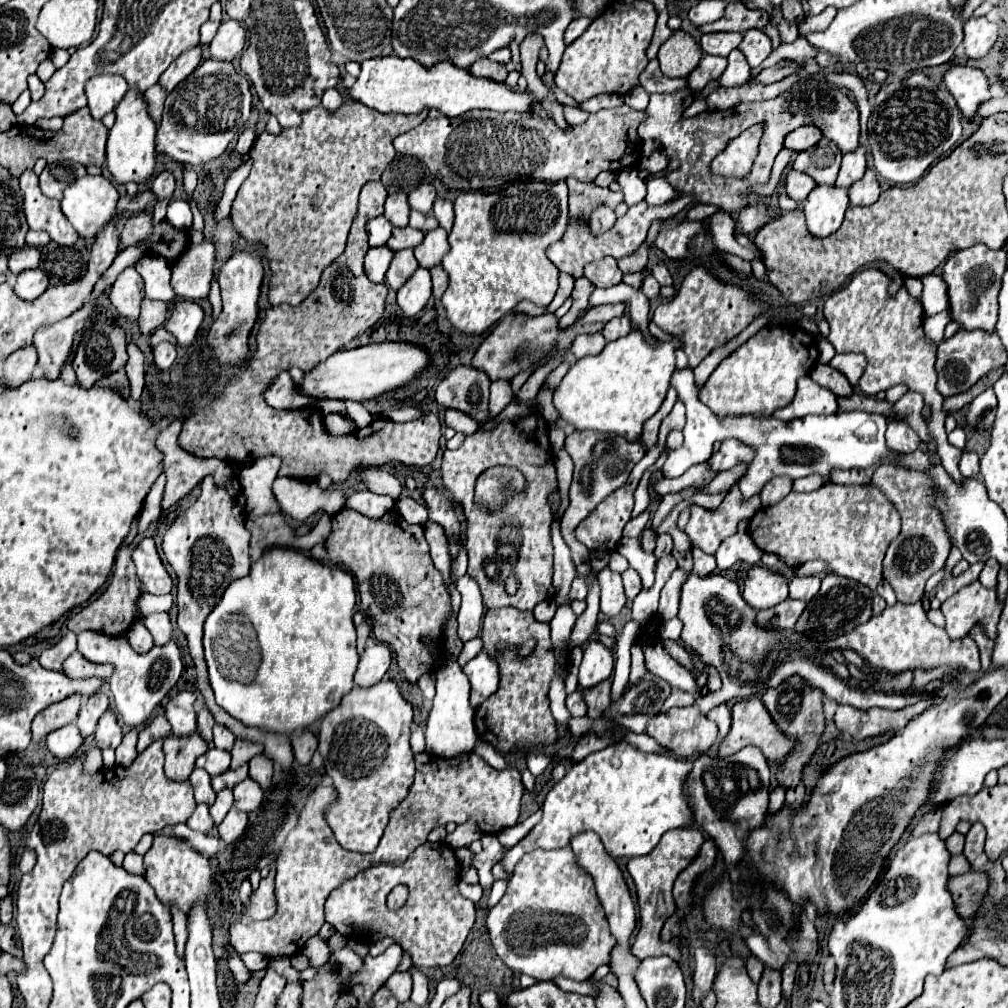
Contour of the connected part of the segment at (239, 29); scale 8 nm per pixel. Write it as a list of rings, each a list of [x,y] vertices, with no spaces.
[[[232,19],[222,21],[214,41],[210,43],[210,53],[218,61],[232,61],[236,55],[242,53],[246,45],[246,29]]]

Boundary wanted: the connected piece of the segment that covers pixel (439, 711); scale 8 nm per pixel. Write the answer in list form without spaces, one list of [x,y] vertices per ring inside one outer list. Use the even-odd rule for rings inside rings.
[[[448,659],[436,671],[436,697],[432,701],[432,711],[426,725],[426,751],[436,757],[452,759],[456,755],[470,753],[478,741],[474,727],[474,709],[470,707],[470,683],[456,659]]]

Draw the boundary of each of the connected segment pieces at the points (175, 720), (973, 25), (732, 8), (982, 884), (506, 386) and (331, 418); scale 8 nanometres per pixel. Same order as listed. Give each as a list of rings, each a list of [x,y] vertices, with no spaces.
[[[182,691],[172,697],[166,705],[166,719],[172,725],[172,735],[188,737],[196,731],[196,711],[194,711],[196,695],[192,691]]]
[[[972,17],[966,25],[964,25],[964,53],[972,59],[984,57],[988,55],[988,51],[992,49],[992,45],[998,39],[998,27],[996,23],[988,21],[986,17]]]
[[[728,3],[726,15],[706,27],[700,27],[702,33],[710,31],[748,31],[750,27],[764,29],[768,25],[768,13],[762,9],[748,9],[740,3]]]
[[[970,871],[950,879],[950,893],[960,905],[958,911],[964,919],[972,919],[980,909],[986,891],[990,887],[990,875],[984,871]]]
[[[494,381],[490,387],[490,417],[498,415],[512,401],[510,381]]]
[[[338,413],[326,415],[324,425],[330,431],[330,435],[350,435],[358,431],[358,425],[354,419],[344,419],[344,415],[338,415]]]

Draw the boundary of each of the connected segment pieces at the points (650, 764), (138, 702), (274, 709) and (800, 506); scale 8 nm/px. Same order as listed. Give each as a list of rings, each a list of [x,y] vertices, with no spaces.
[[[625,741],[590,753],[586,759],[570,767],[562,781],[558,781],[548,791],[546,801],[542,805],[542,821],[532,827],[522,841],[504,851],[500,865],[506,869],[506,877],[494,883],[488,907],[500,901],[516,863],[528,851],[562,849],[568,847],[574,835],[594,831],[600,835],[606,851],[612,857],[636,857],[650,853],[668,829],[692,825],[692,813],[682,795],[682,781],[688,771],[688,759],[642,753]]]
[[[82,631],[78,633],[78,651],[94,663],[114,663],[116,669],[110,677],[110,689],[114,693],[116,709],[122,715],[126,729],[136,729],[150,719],[154,707],[170,693],[184,669],[180,649],[174,641],[166,643],[164,647],[152,647],[148,653],[140,655],[126,641],[106,637],[98,631]]]
[[[274,547],[266,551],[252,567],[250,573],[242,579],[236,579],[230,583],[230,587],[224,591],[218,607],[210,613],[210,619],[206,619],[206,631],[204,631],[204,651],[206,651],[206,663],[208,663],[208,673],[210,673],[210,685],[216,695],[216,703],[228,711],[234,719],[242,721],[248,727],[256,727],[268,733],[278,733],[278,735],[290,735],[296,729],[306,729],[310,727],[316,719],[324,717],[328,711],[338,707],[340,699],[352,691],[354,687],[354,673],[358,669],[358,653],[356,653],[356,629],[352,623],[354,615],[354,605],[356,605],[356,589],[354,589],[354,579],[348,571],[340,567],[330,567],[314,561],[308,555],[302,555],[292,549],[282,549]]]
[[[826,483],[816,493],[788,493],[780,503],[762,507],[750,519],[748,533],[762,551],[776,553],[792,567],[804,561],[820,559],[832,567],[832,573],[876,589],[878,581],[882,581],[882,559],[886,555],[886,549],[890,541],[894,541],[894,537],[900,533],[900,515],[894,511],[892,503],[886,503],[886,497],[876,487]]]

